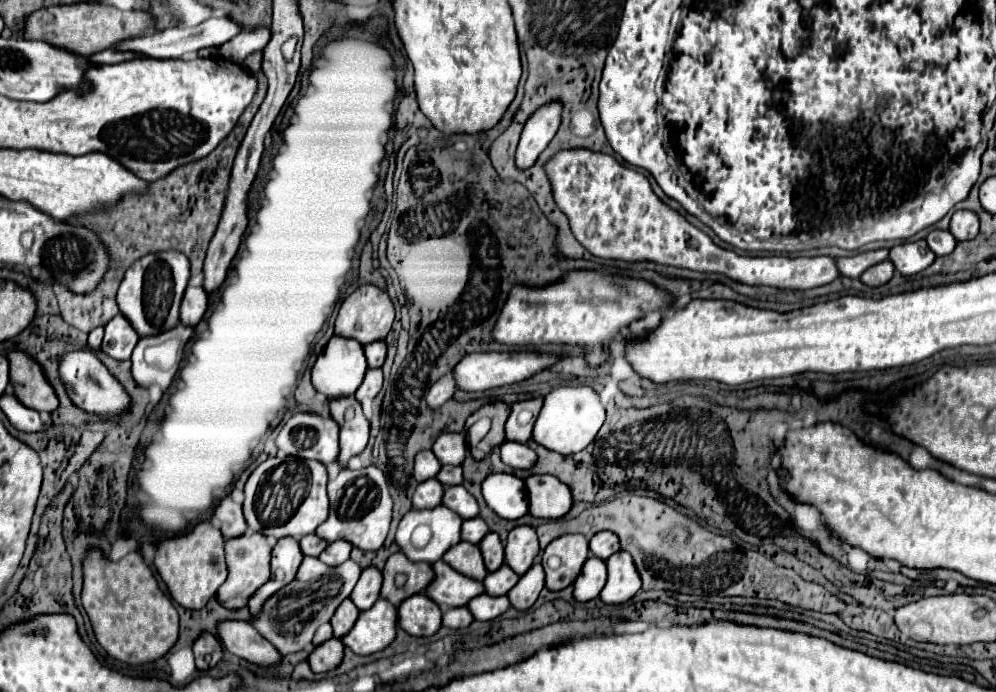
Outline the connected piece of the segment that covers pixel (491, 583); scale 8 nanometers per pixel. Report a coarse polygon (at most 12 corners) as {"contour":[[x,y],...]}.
{"contour":[[510,566],[490,572],[484,580],[486,594],[508,594],[520,576]]}

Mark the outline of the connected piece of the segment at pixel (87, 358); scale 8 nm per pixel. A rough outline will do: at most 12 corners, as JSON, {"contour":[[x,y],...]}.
{"contour":[[104,328],[90,352],[60,362],[68,396],[88,414],[110,418],[128,410],[128,394],[94,356]]}

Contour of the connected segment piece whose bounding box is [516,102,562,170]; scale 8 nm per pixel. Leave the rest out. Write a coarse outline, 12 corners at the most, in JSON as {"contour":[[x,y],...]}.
{"contour":[[554,102],[530,116],[516,150],[520,170],[532,168],[560,126]]}

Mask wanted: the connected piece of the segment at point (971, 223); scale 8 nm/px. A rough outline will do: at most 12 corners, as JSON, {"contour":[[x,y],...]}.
{"contour":[[956,210],[950,234],[972,240],[978,234],[978,216],[970,210]]}

